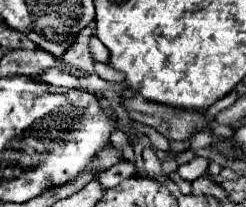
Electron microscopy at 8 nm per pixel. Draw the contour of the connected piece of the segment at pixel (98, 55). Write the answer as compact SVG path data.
M90 37L90 43L88 43L88 47L90 47L90 55L92 55L92 59L94 61L98 61L98 63L106 63L108 61L108 49L100 43L100 39L98 37Z

